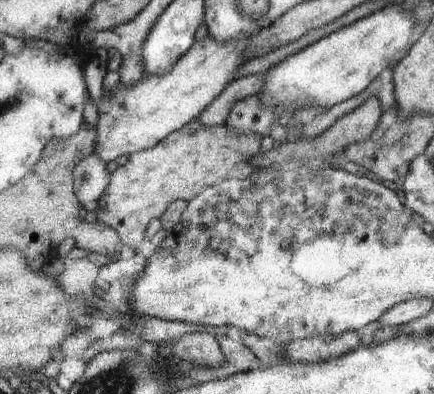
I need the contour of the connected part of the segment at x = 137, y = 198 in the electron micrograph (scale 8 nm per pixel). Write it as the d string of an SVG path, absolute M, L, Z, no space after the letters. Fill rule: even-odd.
M199 118L191 120L181 130L172 132L153 148L133 153L125 165L119 165L110 174L109 184L97 201L97 222L113 228L123 245L129 246L133 252L139 253L139 246L145 240L144 232L147 224L155 218L160 219L169 204L177 200L189 202L208 186L219 184L225 179L244 179L253 173L256 169L251 168L249 160L263 152L261 139L261 136L257 136L253 132L237 134L225 125L205 126L199 124Z

